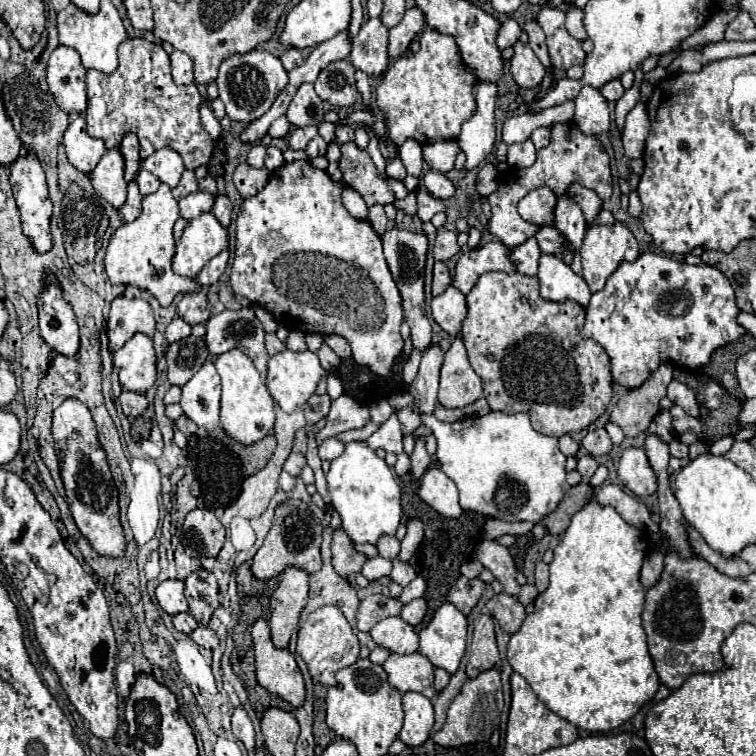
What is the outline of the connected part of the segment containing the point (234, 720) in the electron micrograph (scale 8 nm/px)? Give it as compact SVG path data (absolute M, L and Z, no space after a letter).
M237 706L231 714L231 726L233 726L233 734L245 744L247 750L253 750L255 746L255 732L251 726L251 720L247 716L247 710L243 706Z

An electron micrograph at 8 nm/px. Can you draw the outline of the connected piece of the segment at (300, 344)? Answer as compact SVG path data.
M301 330L290 331L285 344L287 349L296 352L307 350L305 333L301 332Z

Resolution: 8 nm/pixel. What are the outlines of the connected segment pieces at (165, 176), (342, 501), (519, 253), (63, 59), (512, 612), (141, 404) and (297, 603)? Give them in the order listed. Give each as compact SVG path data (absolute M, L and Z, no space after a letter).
M161 148L143 160L143 168L159 178L159 182L175 188L185 170L181 156L171 148Z
M365 442L345 444L345 452L331 462L327 484L333 506L341 514L343 530L353 544L377 544L383 534L395 536L401 524L401 490L385 460L379 458Z
M529 238L527 242L511 248L511 252L509 252L509 258L515 264L515 270L519 274L529 274L529 276L537 274L539 256L541 256L541 250L539 250L535 238Z
M57 46L47 64L47 84L65 114L83 114L87 108L85 68L73 48Z
M505 592L493 596L493 598L487 602L487 610L489 610L489 614L491 614L493 618L497 618L499 626L501 626L507 634L515 634L515 632L521 628L525 616L527 616L525 606L523 606L517 598L513 598L513 596L505 594Z
M123 390L121 396L119 396L119 402L121 402L121 408L123 408L123 414L129 416L129 418L137 418L145 412L147 408L147 400L143 394L137 394L137 392L129 392L129 390Z
M287 566L269 604L269 628L273 644L277 648L287 648L289 638L297 628L299 614L307 604L307 590L309 574L299 566Z

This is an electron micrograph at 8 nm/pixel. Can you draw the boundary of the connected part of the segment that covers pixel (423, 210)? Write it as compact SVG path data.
M419 188L417 192L417 216L421 222L429 222L437 212L443 212L445 206L441 202L441 198L431 196L429 192L425 192L423 188Z

